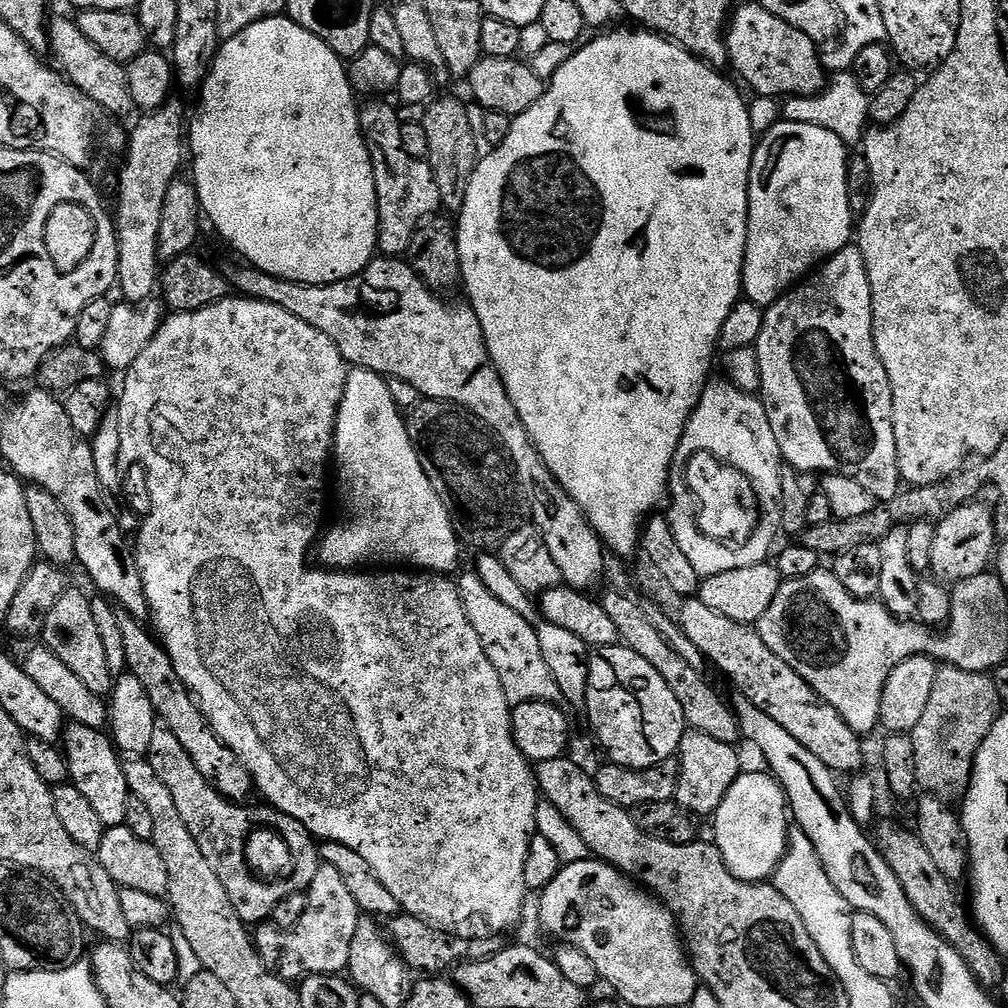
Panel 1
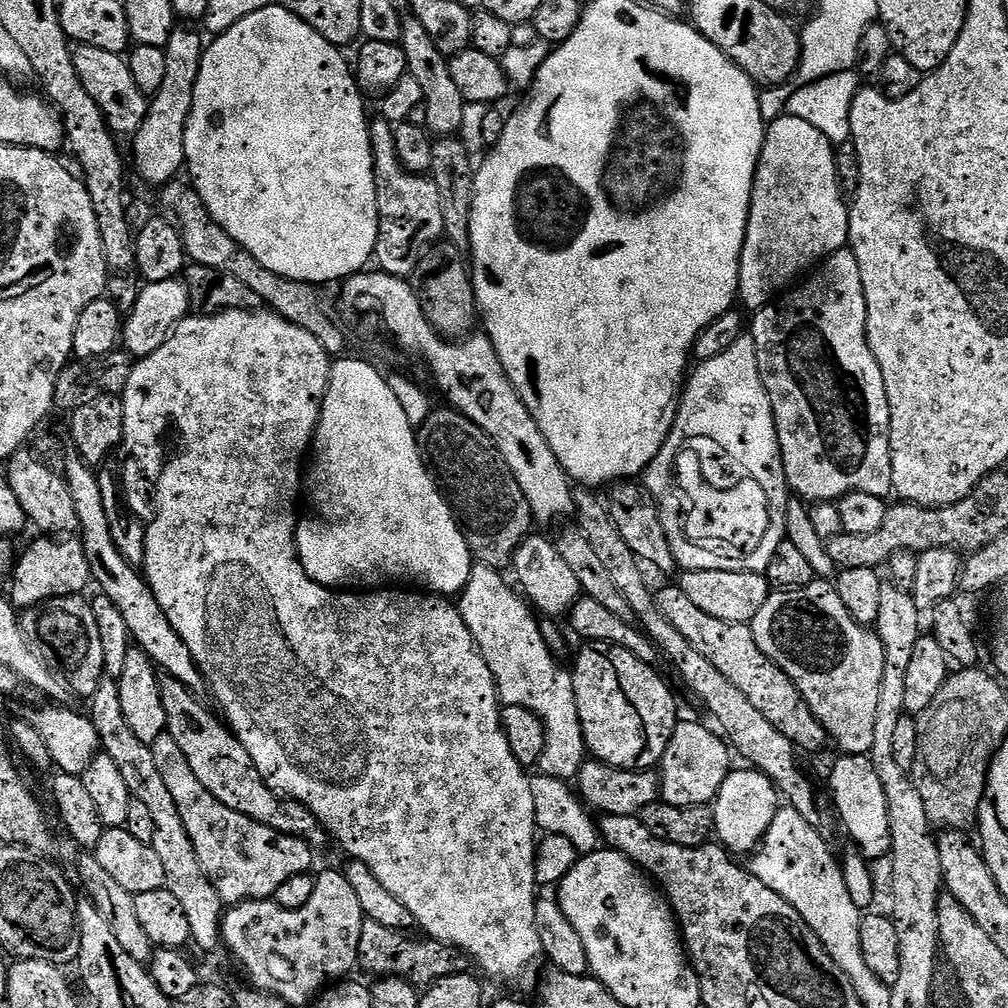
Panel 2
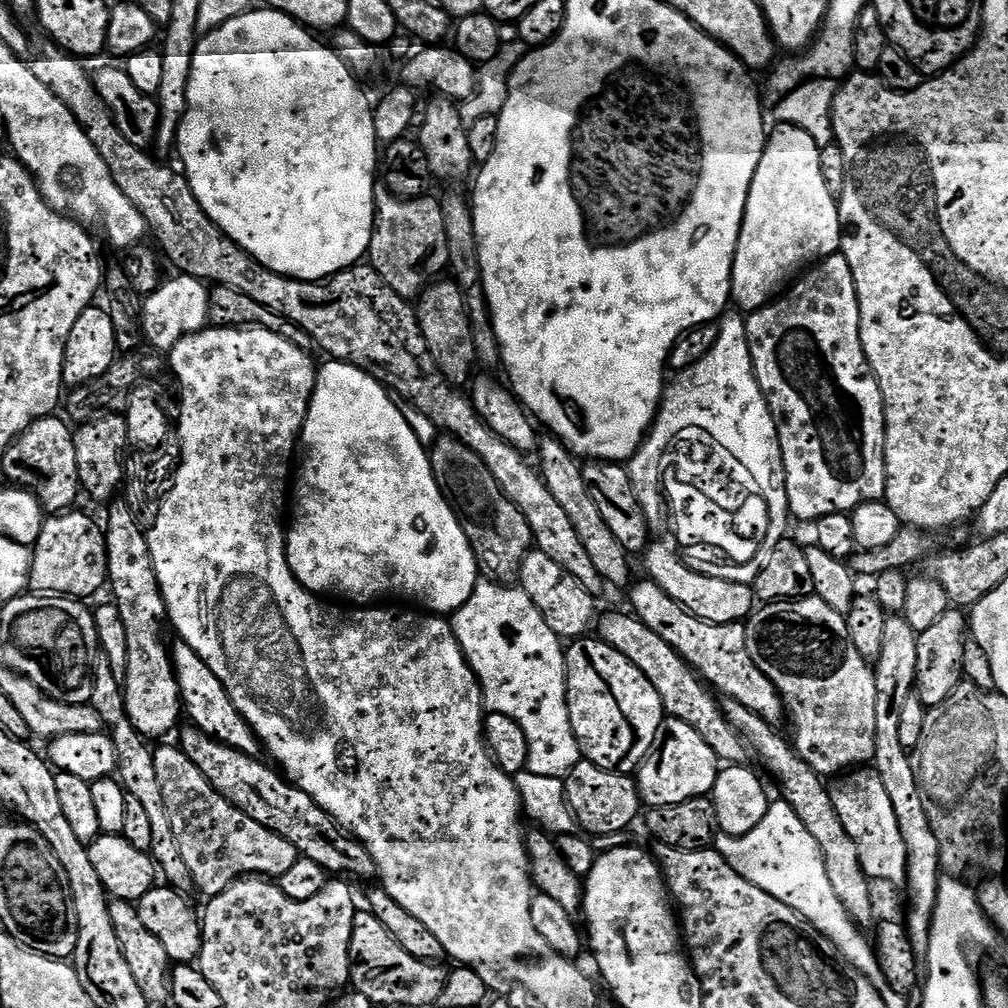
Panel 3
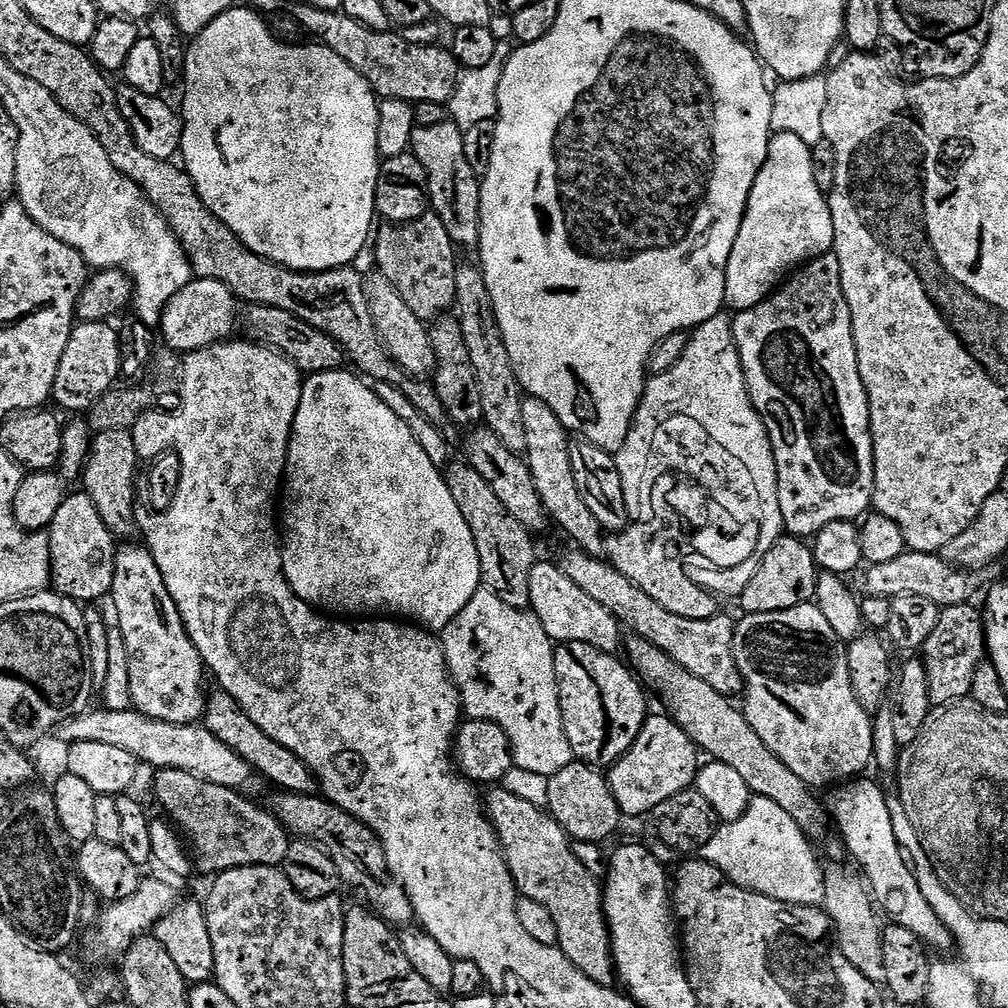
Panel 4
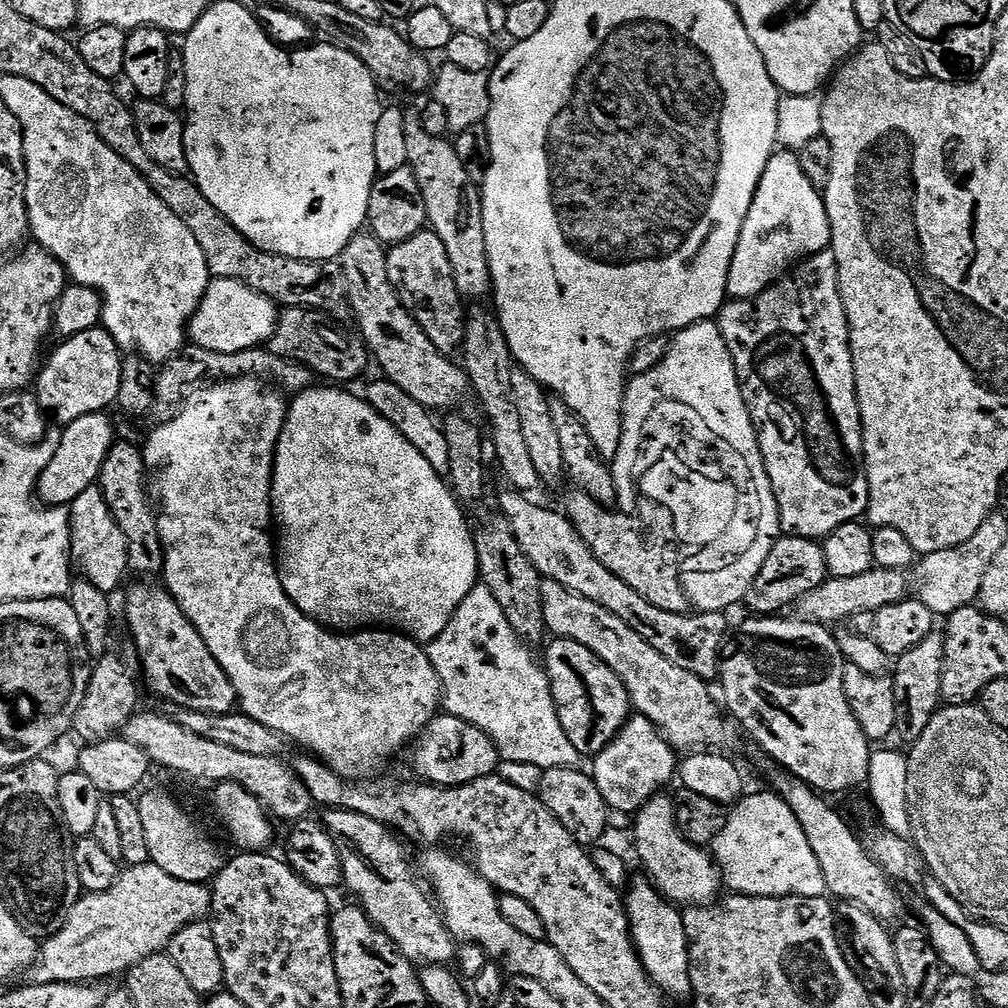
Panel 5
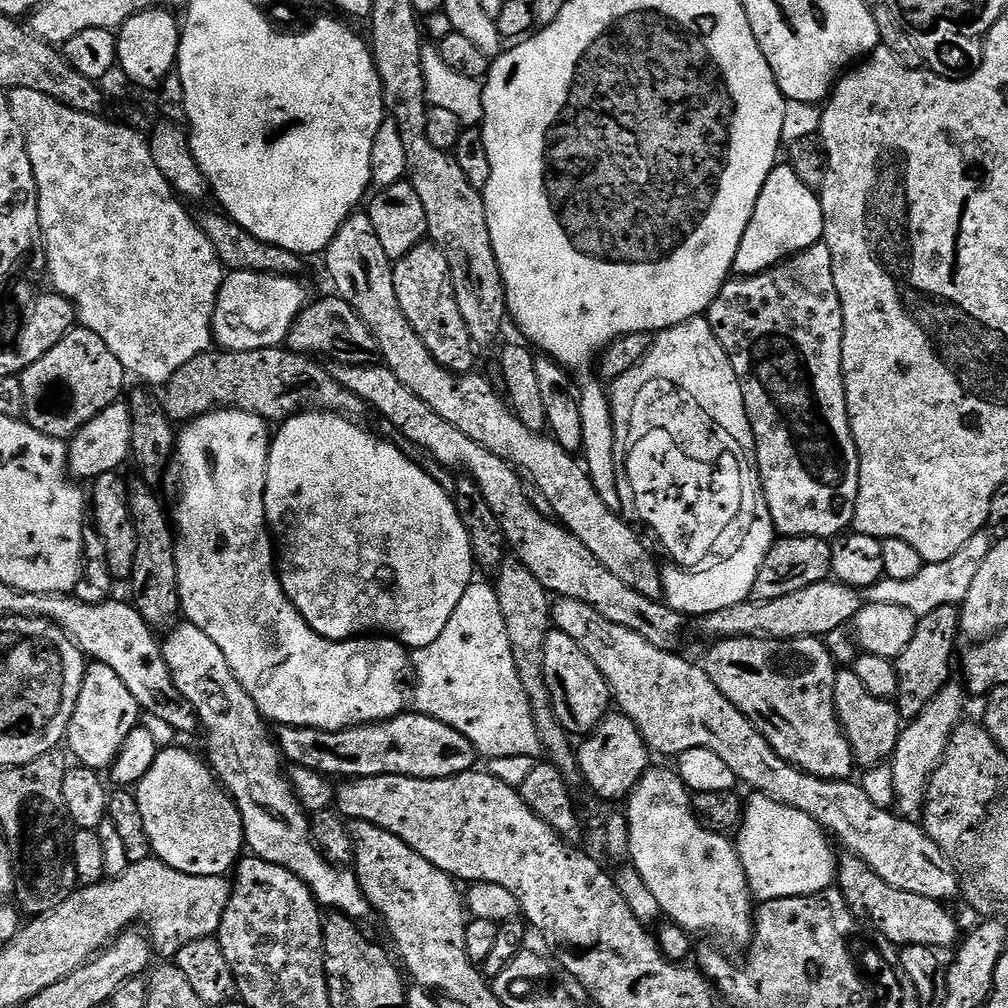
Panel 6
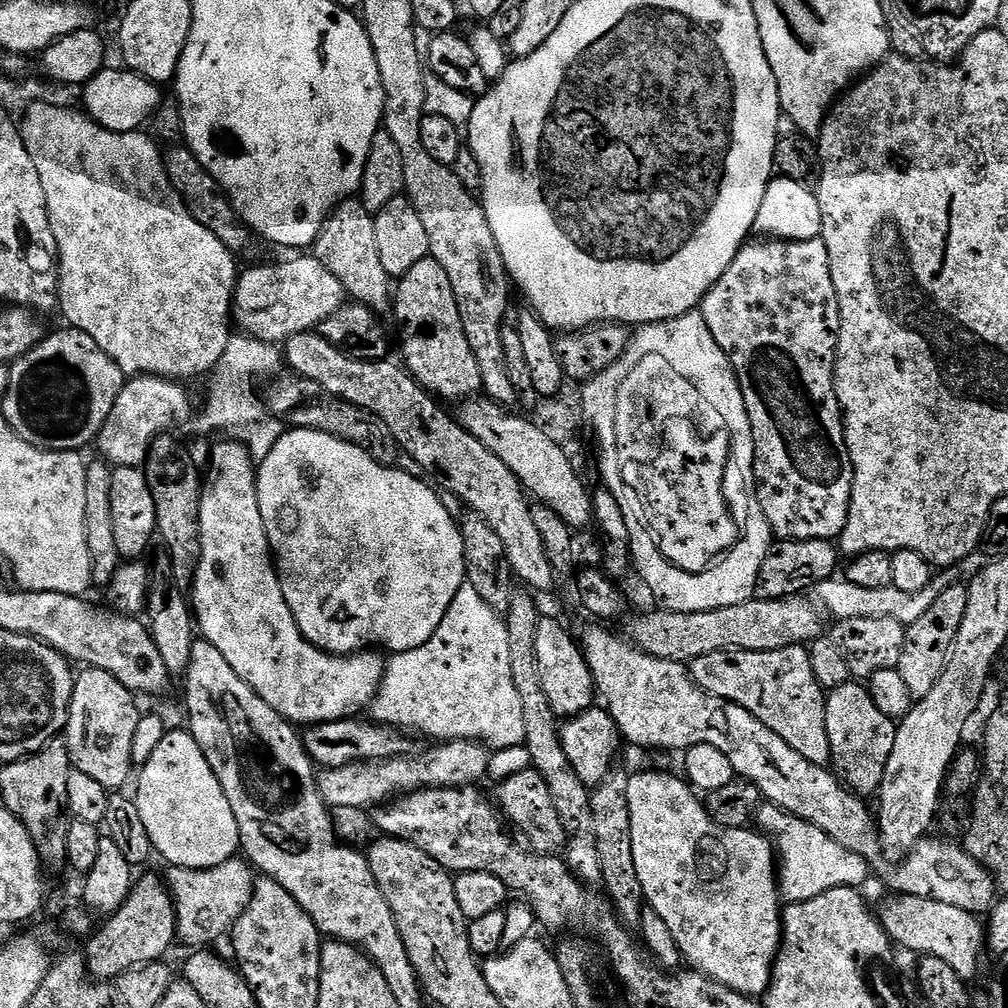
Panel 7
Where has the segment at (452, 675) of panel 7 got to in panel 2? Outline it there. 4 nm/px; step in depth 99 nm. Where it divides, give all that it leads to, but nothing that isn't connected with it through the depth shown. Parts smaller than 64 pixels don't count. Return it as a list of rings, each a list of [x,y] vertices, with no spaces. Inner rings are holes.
[[[473,563],[470,578],[458,596],[460,617],[490,668],[501,701],[525,708],[542,722],[546,746],[538,765],[539,775],[553,776],[565,782],[575,781],[584,765],[586,749],[572,677],[565,669],[564,672],[560,669],[556,661],[559,659],[546,646],[533,609],[515,591],[512,593],[500,581],[500,576],[495,568]]]

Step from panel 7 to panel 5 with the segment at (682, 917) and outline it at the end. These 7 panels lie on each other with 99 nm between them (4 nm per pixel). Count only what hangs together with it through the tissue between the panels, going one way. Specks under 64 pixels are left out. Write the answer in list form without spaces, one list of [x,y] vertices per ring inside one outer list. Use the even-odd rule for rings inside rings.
[[[668,794],[651,796],[635,813],[636,852],[653,884],[677,906],[711,904],[721,895],[722,877],[711,851],[691,844],[676,821],[676,806]]]

